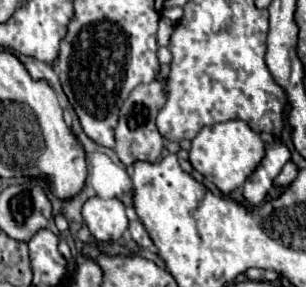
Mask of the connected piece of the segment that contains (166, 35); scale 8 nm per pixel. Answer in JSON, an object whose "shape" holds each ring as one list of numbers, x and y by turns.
{"shape":[[166,17,160,19,160,29,158,29,158,45,162,47,168,47,170,43,170,37,172,37,172,31,174,31,174,23]]}

